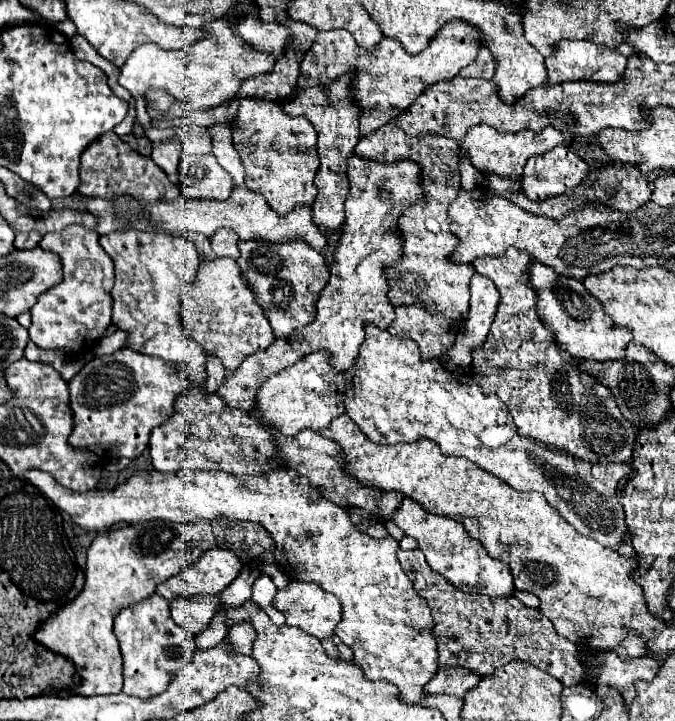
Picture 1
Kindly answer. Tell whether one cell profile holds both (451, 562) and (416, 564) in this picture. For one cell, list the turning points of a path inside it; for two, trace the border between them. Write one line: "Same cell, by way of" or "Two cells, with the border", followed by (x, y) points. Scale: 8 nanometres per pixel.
Two cells, with the border (417, 549), (423, 552), (430, 568), (438, 572), (439, 575), (442, 575), (443, 579), (449, 580), (456, 588), (464, 592), (494, 597)

